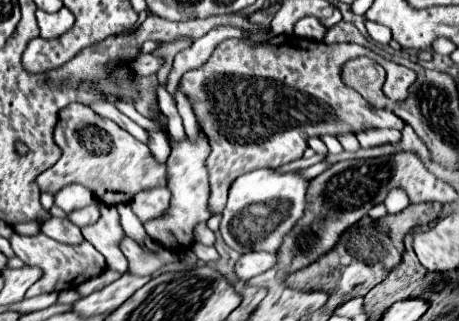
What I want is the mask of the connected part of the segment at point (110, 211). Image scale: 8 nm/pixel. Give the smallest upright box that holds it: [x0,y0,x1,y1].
[82,206,128,272]

